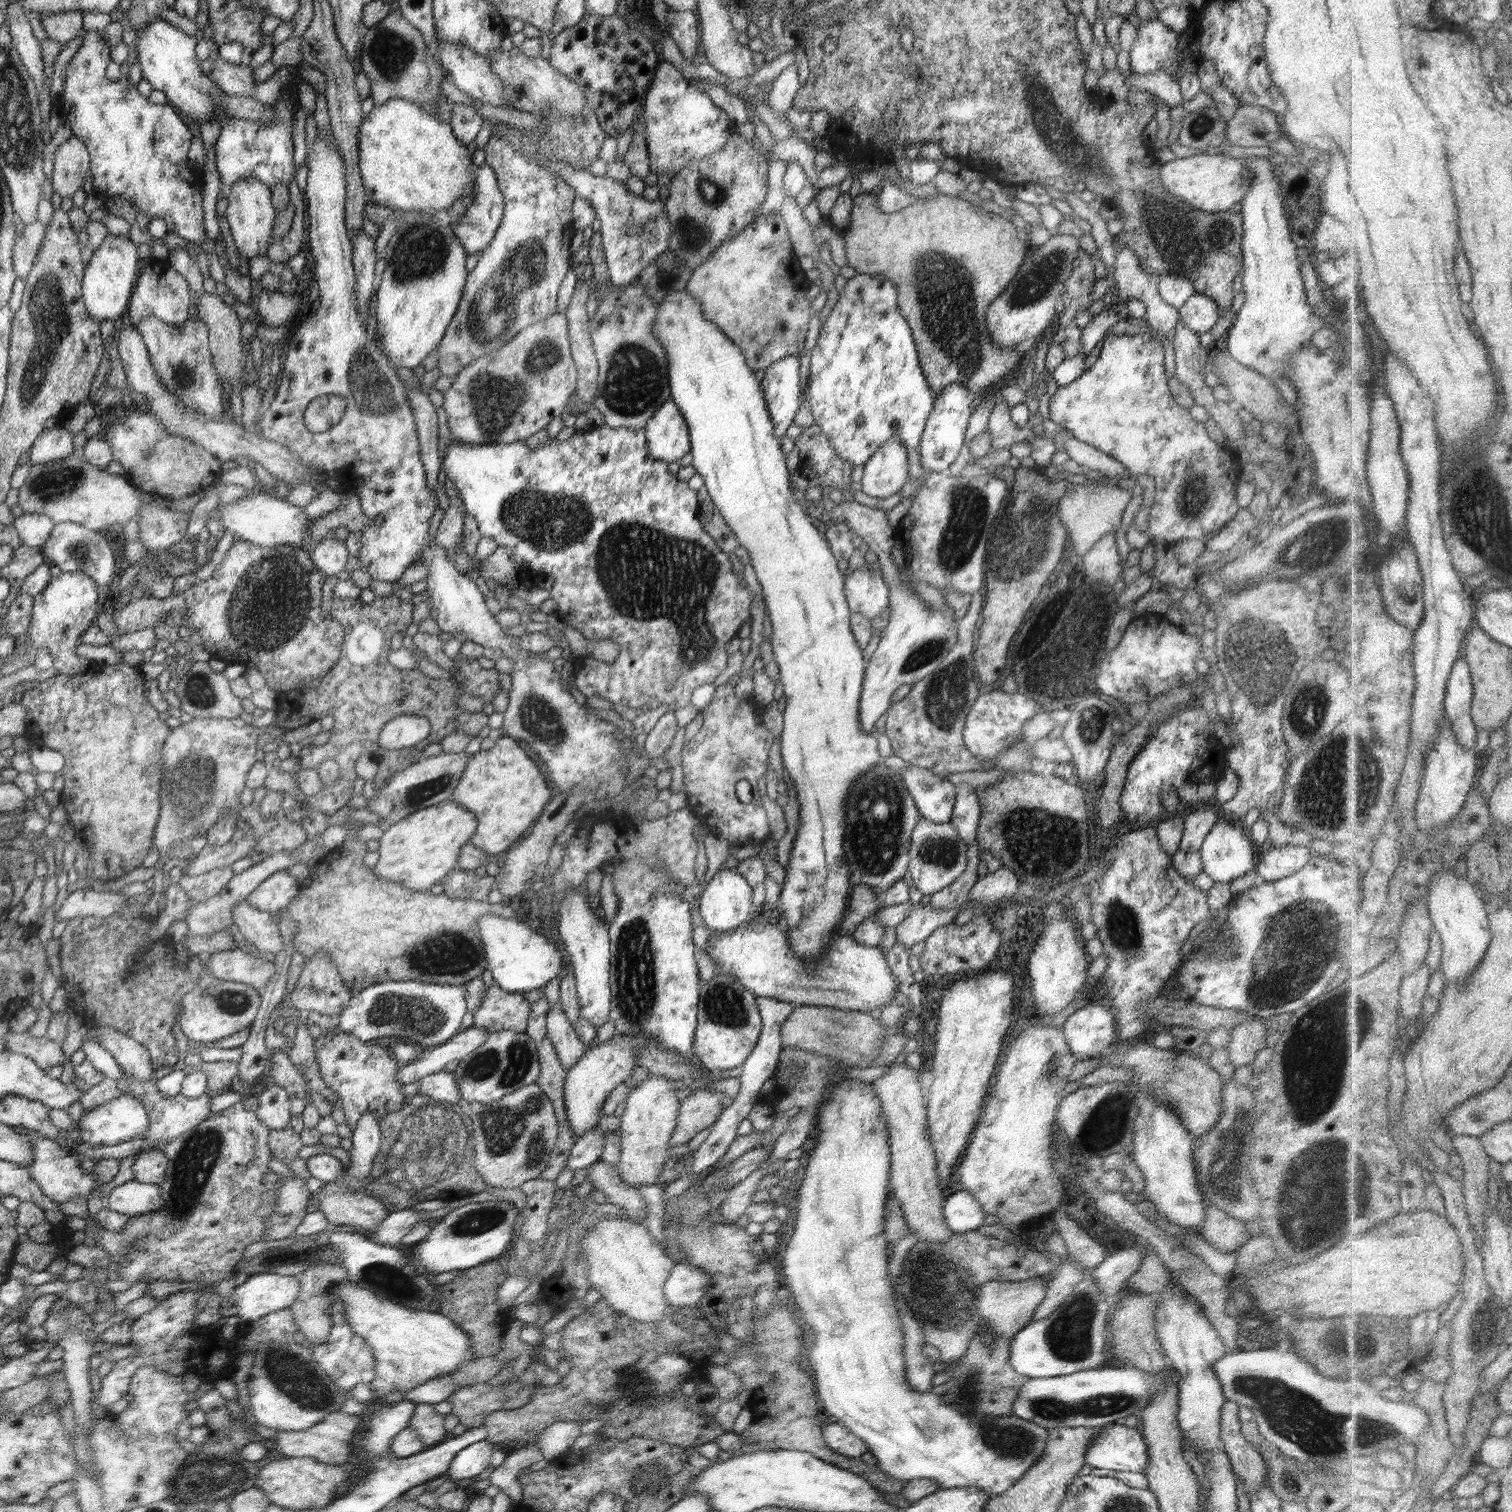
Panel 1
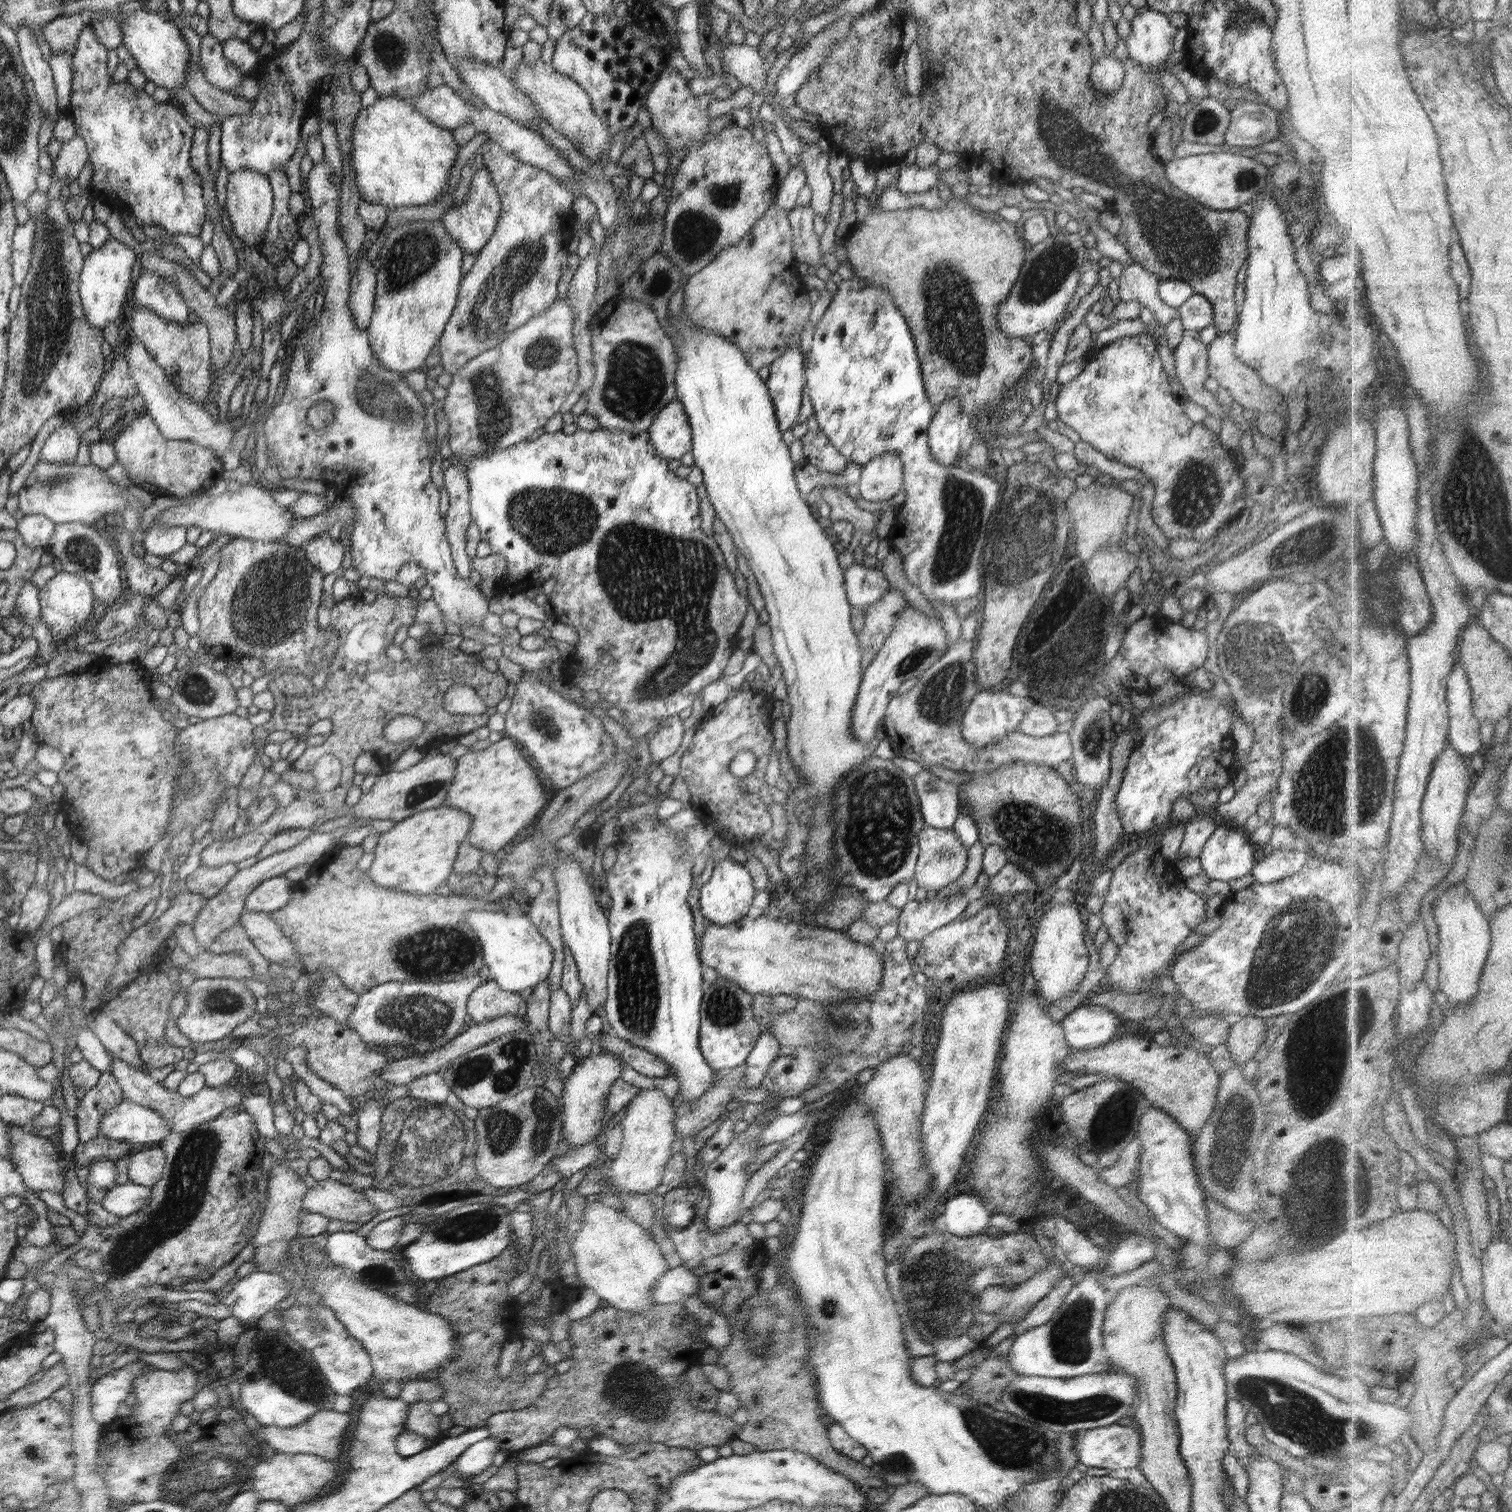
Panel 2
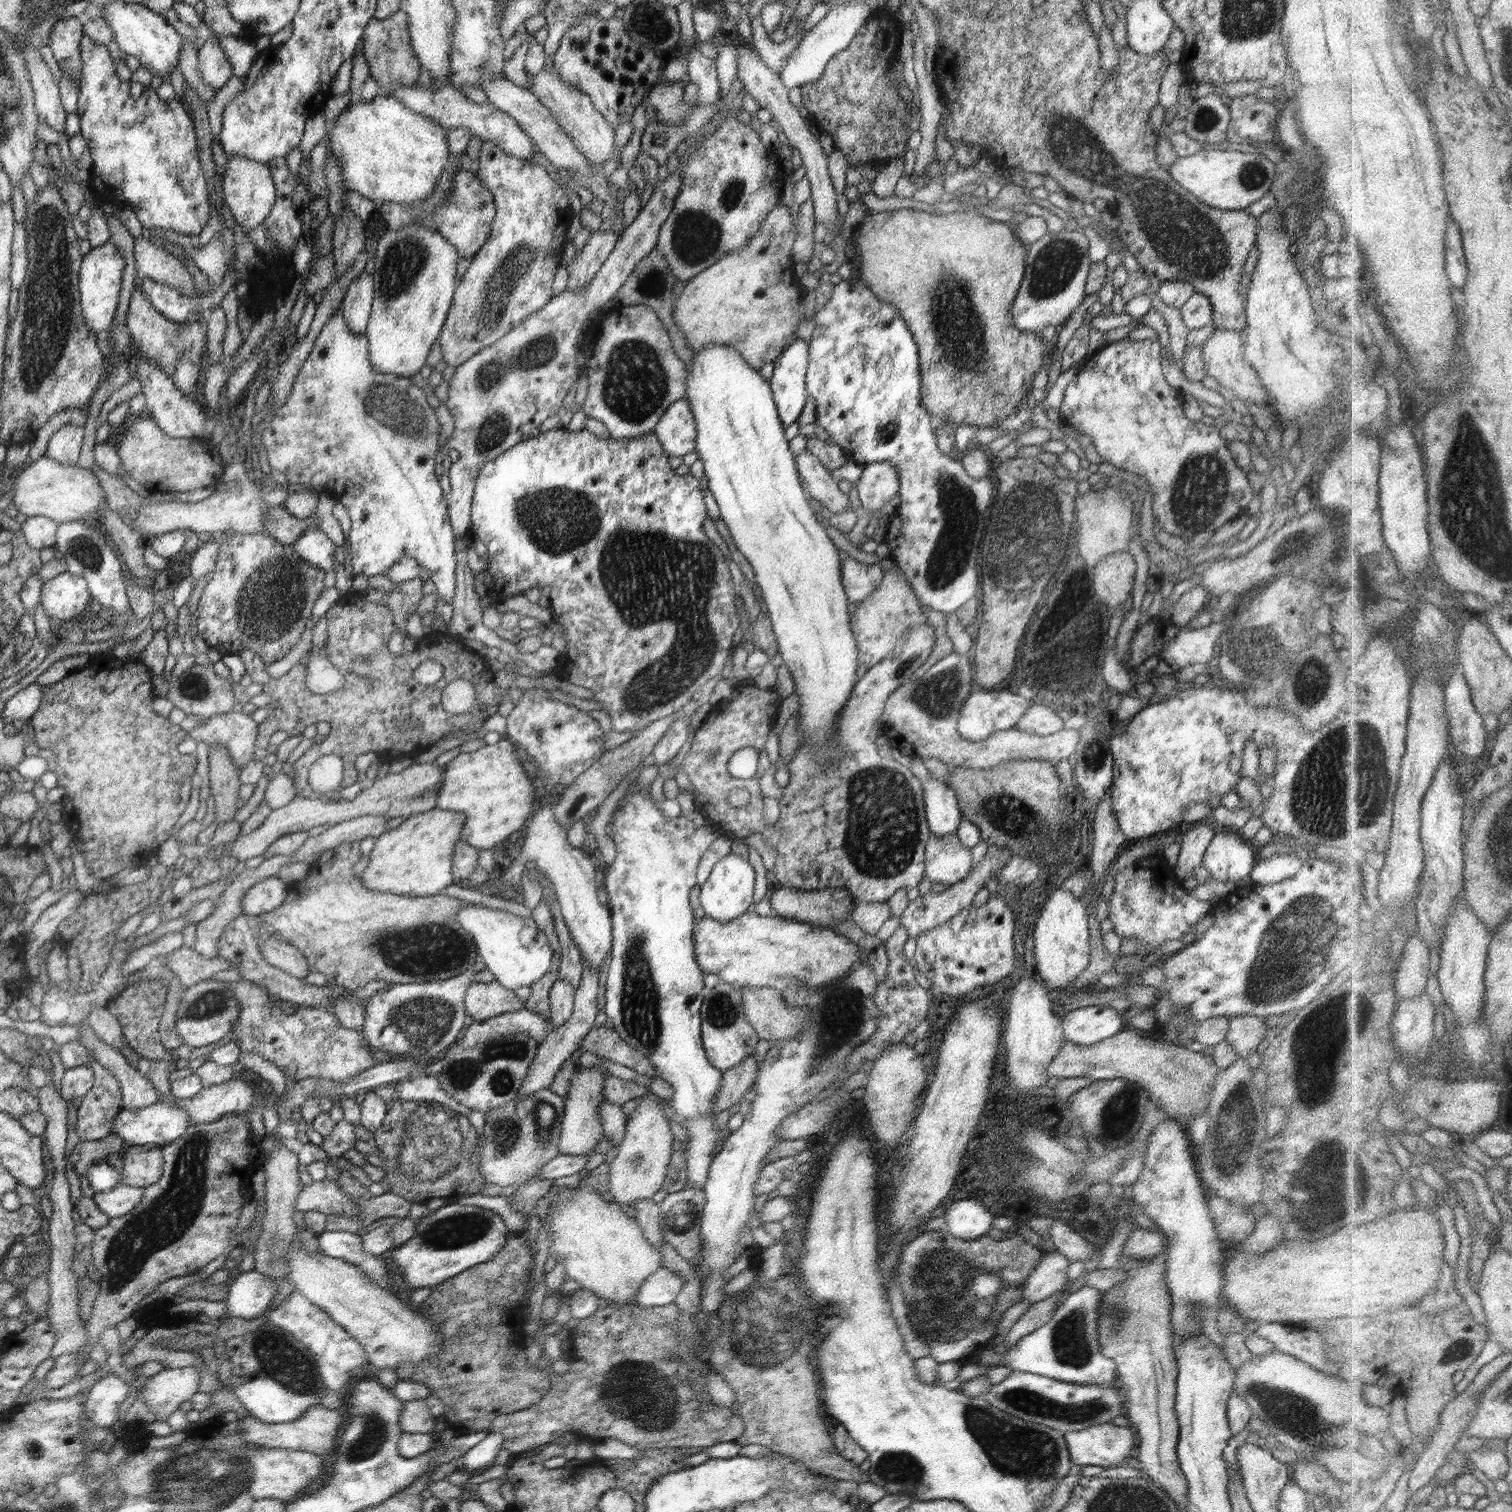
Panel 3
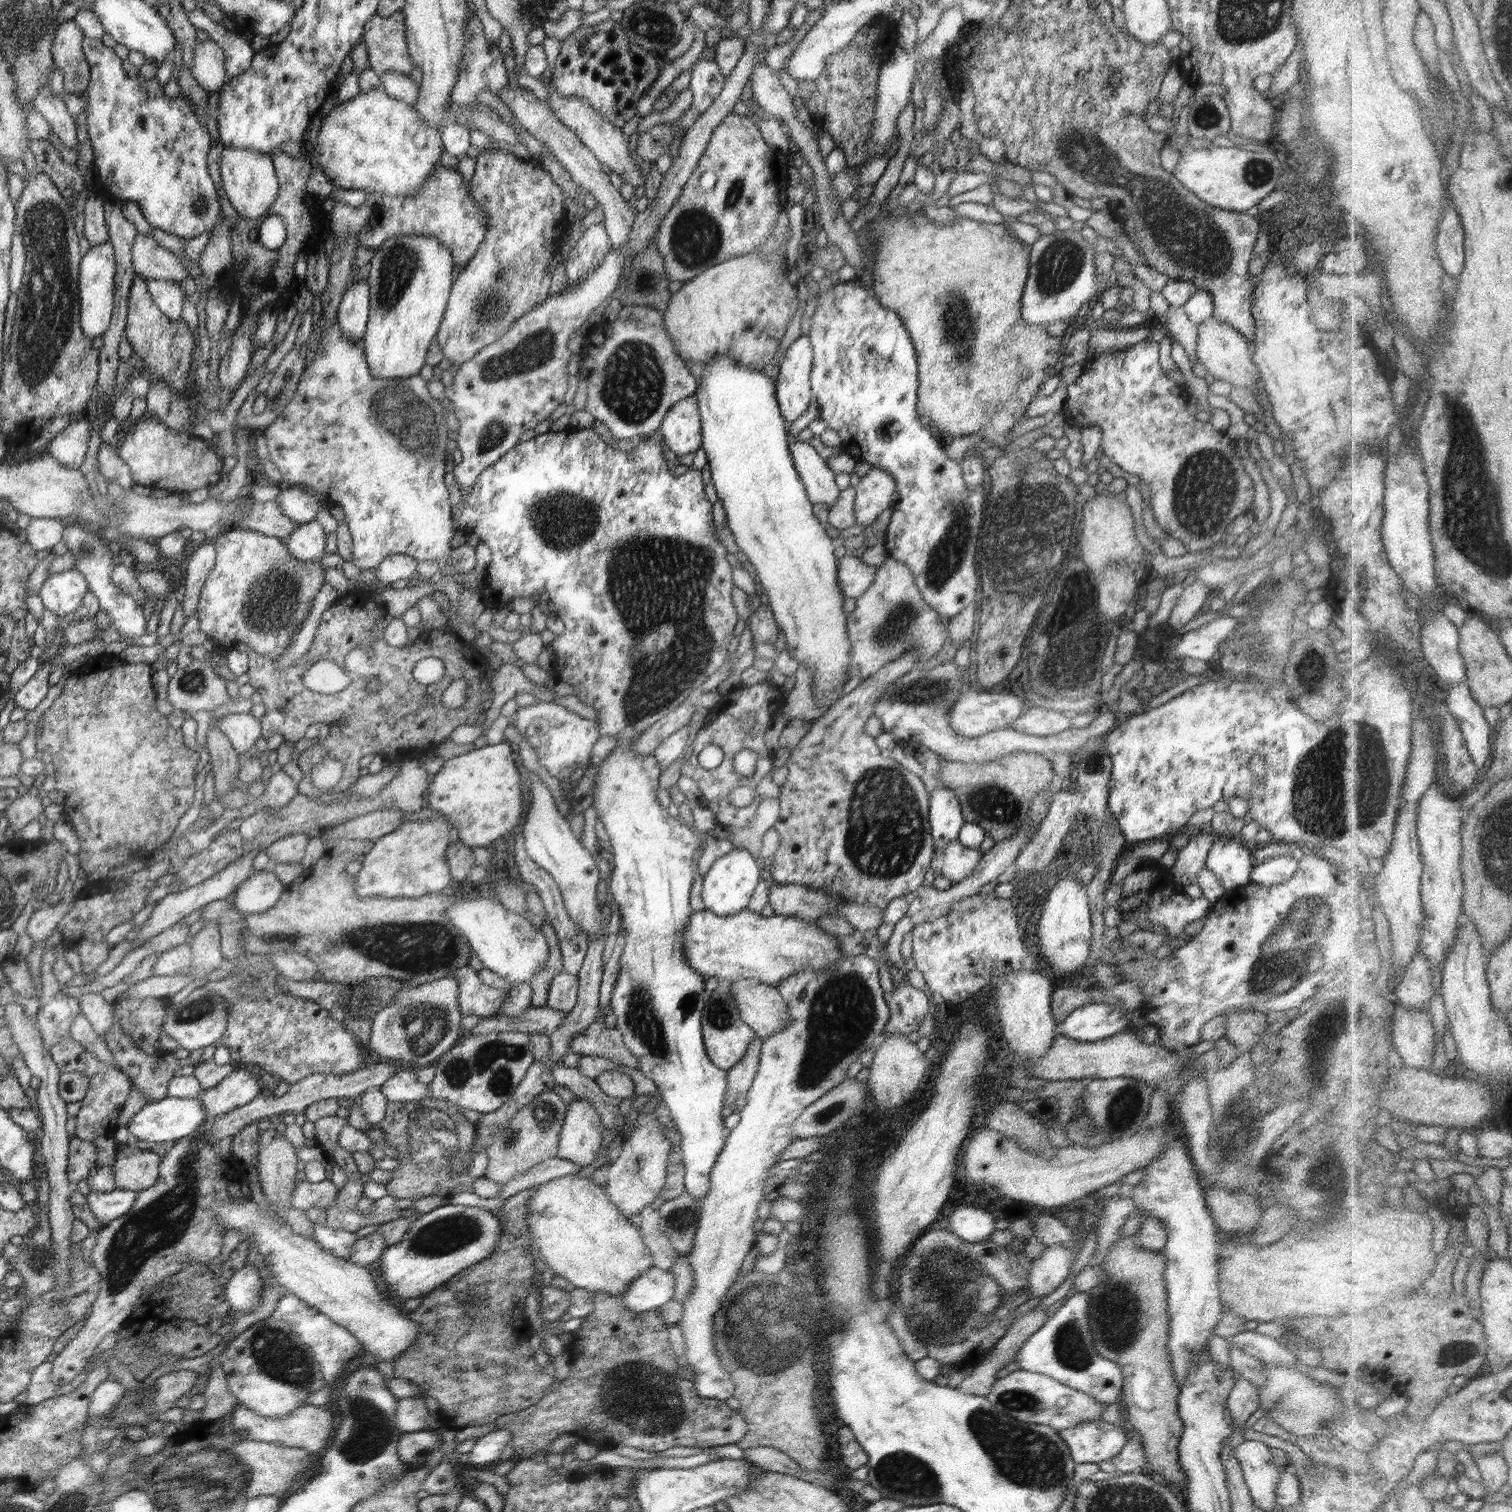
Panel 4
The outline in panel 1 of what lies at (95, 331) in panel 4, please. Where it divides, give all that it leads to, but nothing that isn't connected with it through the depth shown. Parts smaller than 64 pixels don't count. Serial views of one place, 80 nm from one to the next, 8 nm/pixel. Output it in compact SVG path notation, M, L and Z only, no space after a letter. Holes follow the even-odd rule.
M108 233L103 243L94 250L87 269L84 271L83 293L88 314L102 323L102 320L120 320L131 300L132 288L138 276L138 248L130 237L114 236Z

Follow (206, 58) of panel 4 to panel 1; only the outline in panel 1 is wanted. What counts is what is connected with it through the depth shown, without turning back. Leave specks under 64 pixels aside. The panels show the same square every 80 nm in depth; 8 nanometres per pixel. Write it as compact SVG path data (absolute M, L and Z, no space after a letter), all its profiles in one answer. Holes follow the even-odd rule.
M220 58L209 74L221 92L250 97L257 85L252 70L252 67L237 65Z

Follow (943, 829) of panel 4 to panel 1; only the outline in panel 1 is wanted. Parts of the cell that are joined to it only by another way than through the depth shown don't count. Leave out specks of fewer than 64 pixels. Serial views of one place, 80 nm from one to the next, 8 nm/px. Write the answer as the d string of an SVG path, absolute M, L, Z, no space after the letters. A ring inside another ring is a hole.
M910 765L901 769L901 780L916 803L919 815L934 824L944 824L952 820L958 787L930 770Z

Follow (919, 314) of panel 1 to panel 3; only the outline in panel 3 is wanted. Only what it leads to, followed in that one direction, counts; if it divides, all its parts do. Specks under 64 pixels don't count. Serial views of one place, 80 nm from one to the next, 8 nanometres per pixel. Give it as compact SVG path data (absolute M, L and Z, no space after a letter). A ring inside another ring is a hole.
M902 204L876 214L868 212L854 232L852 246L856 250L856 262L858 262L858 270L860 270L858 278L878 298L881 298L882 302L896 307L898 314L906 322L910 333L913 335L919 354L921 401L936 423L950 421L958 428L962 422L968 422L968 426L973 430L989 426L1000 426L1001 421L1015 412L1017 406L1022 405L1027 400L1026 396L1032 390L1034 379L1042 371L1043 365L1041 364L1044 359L1049 358L1047 362L1052 362L1052 352L1054 352L1055 346L1054 341L1044 340L1041 334L1024 333L1024 331L1016 329L1016 325L1010 319L1010 310L1012 310L1012 304L1014 304L1014 297L1018 292L1018 287L1027 268L1028 252L1027 244L1016 236L1011 223L993 221L987 216L978 214L974 209L958 209L948 214L942 214L924 212L910 204Z

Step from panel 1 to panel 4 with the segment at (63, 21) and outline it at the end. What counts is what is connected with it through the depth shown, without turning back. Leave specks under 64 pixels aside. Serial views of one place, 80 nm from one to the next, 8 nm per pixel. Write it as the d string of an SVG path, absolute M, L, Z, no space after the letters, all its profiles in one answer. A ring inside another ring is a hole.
M74 19L64 21L56 29L52 41L53 62L63 72L63 92L81 94L87 90L90 64L85 59L82 43L84 34Z

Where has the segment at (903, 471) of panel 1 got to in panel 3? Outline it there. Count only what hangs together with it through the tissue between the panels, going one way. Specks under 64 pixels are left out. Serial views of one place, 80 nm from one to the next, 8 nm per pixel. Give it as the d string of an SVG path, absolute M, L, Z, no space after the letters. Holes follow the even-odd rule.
M888 462L865 464L855 484L861 506L859 513L874 512L899 493L900 479L896 465Z

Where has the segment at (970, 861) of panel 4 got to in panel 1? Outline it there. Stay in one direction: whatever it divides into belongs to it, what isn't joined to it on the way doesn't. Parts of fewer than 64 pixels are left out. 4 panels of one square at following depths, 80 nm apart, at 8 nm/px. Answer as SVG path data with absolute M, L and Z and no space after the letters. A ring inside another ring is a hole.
M918 815L918 824L914 828L914 834L910 837L908 846L908 872L916 884L916 888L925 896L940 892L952 884L966 869L967 851L969 844L963 841L958 835L956 826L950 822L944 824L934 824L926 820L924 816Z

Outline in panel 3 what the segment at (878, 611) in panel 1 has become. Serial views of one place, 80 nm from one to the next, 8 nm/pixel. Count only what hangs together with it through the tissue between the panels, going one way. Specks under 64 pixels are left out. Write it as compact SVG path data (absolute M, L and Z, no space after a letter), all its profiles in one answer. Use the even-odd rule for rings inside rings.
M852 557L841 562L841 570L847 600L856 604L876 592L884 575L880 564L866 565Z

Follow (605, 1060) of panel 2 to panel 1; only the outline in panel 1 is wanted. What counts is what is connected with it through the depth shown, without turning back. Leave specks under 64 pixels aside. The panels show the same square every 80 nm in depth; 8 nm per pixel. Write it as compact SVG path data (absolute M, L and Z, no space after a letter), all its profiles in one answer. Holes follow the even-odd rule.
M616 1034L612 1039L586 1049L580 1060L567 1070L565 1077L564 1102L572 1132L579 1137L599 1124L598 1121L602 1117L601 1108L609 1092L619 1084L625 1083L637 1067L637 1052L639 1052L637 1048L652 1044L646 1035Z

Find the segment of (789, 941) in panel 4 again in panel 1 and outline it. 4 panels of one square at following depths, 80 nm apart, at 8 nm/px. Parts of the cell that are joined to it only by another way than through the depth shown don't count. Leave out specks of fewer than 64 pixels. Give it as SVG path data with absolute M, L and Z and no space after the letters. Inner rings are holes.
M758 915L757 920L750 920L740 924L735 930L726 933L710 932L708 947L705 951L715 962L720 963L722 972L736 977L742 985L751 990L758 997L778 998L795 1005L810 1004L812 1006L829 1006L845 1011L869 1010L871 1014L881 1006L890 1004L896 996L897 980L892 974L888 961L881 947L870 947L858 944L850 935L836 934L829 942L827 949L815 960L801 961L799 954L791 951L786 926L776 922L773 915Z

